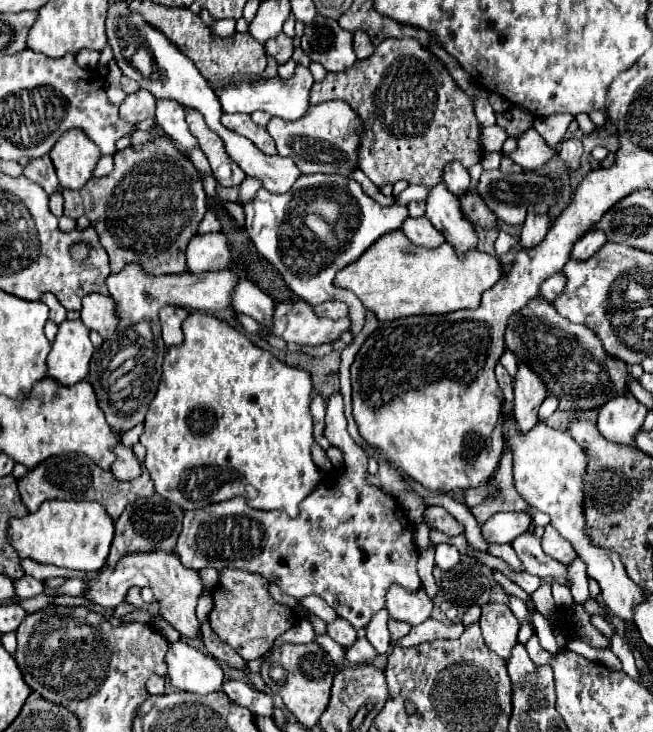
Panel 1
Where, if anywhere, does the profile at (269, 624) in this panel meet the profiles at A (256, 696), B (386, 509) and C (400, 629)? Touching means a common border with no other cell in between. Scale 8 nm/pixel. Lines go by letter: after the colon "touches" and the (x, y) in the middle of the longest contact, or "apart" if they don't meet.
A: apart
B: touches (247, 571)
C: apart

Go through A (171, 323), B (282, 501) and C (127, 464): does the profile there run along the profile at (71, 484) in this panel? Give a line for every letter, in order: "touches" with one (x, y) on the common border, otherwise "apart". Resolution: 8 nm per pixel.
A: apart
B: touches (151, 477)
C: touches (126, 479)

